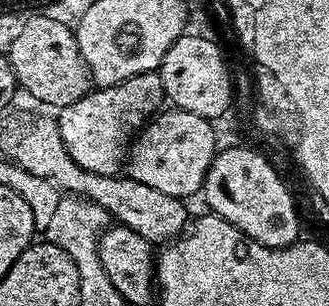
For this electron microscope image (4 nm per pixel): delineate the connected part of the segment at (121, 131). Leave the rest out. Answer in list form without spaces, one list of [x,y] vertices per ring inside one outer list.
[[[155,71],[92,90],[83,99],[58,110],[60,137],[68,153],[84,170],[116,176],[124,168],[132,137],[162,108],[165,98],[162,79]]]

